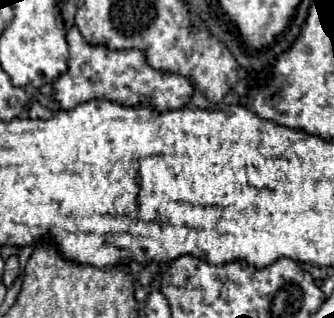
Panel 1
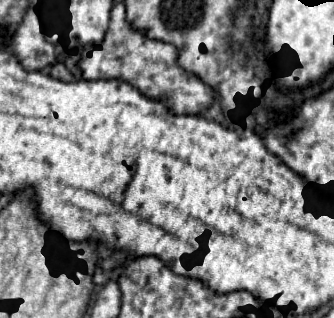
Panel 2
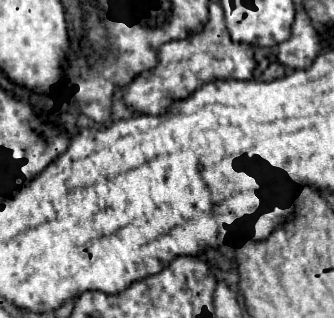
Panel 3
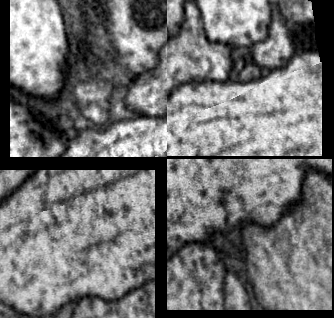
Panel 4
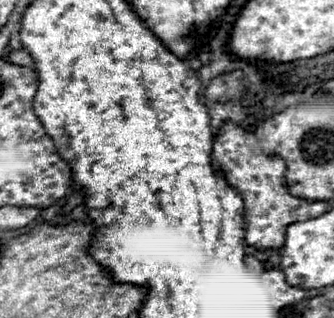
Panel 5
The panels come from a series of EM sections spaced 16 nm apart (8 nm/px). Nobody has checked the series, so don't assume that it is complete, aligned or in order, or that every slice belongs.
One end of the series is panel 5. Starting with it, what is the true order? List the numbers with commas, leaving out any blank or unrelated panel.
5, 4, 3, 2, 1

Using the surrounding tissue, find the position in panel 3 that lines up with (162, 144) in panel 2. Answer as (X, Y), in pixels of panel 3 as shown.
(171, 144)

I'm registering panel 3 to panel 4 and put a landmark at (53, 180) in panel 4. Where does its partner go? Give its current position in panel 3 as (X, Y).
(77, 165)

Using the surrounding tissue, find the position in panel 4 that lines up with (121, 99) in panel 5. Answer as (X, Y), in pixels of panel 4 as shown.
(105, 212)

